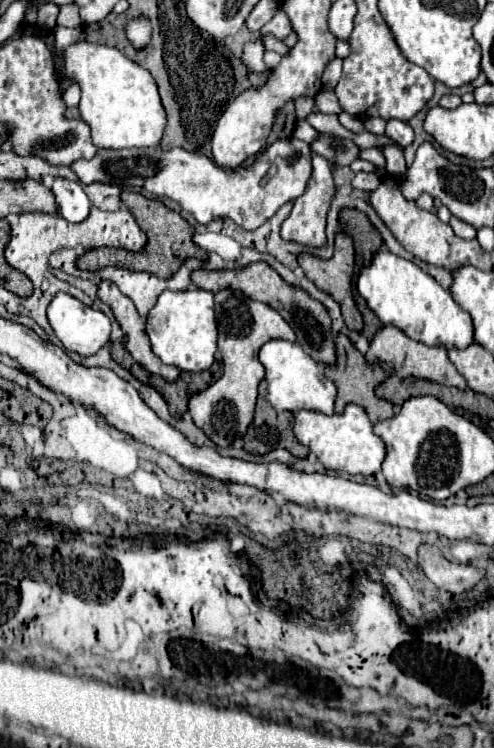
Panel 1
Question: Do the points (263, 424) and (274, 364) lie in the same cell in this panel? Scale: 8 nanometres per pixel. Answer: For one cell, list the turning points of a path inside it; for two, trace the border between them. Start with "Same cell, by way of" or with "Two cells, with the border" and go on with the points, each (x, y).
Two cells, with the border (264, 379), (267, 381), (268, 384), (266, 399), (270, 402), (270, 405), (278, 412), (289, 411), (294, 413)

